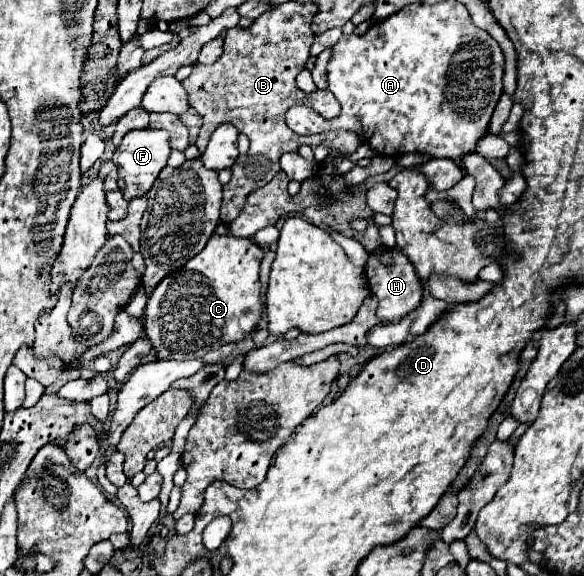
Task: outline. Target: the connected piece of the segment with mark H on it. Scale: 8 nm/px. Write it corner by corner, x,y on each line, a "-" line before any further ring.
389,249
393,261
391,265
385,265
381,263
379,259
379,253
371,253
369,255
369,261
365,265
365,275
367,275
367,283
369,283
369,291
379,299
379,307
377,307
377,317
381,321
387,321
387,323
393,323
393,321
399,321
401,317
405,317
407,313
411,313
415,307
419,307
421,303
421,283
417,279
417,273
413,269
413,265
409,265
407,257
397,249

